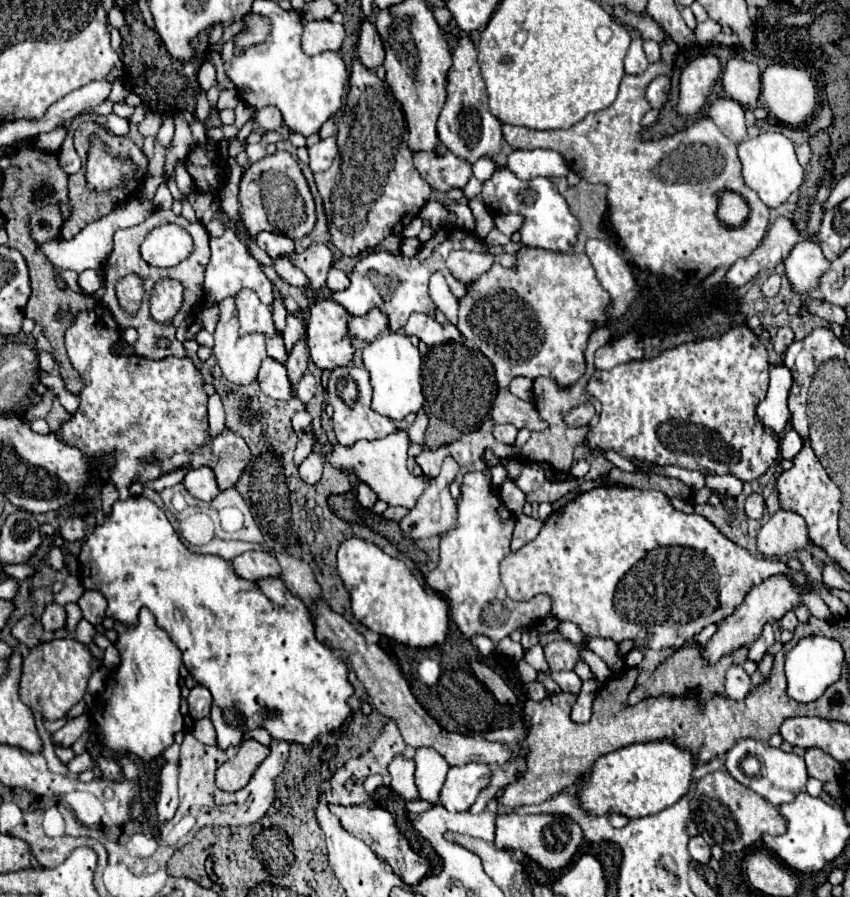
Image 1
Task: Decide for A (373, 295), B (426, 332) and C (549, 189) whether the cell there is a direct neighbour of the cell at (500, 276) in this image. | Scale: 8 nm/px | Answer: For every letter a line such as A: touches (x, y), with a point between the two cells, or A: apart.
A: touches (465, 293)
B: touches (459, 332)
C: touches (546, 249)

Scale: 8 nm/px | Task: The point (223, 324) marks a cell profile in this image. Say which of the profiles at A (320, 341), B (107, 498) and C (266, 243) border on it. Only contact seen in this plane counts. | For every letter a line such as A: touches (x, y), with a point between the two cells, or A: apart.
A: apart
B: apart
C: apart

